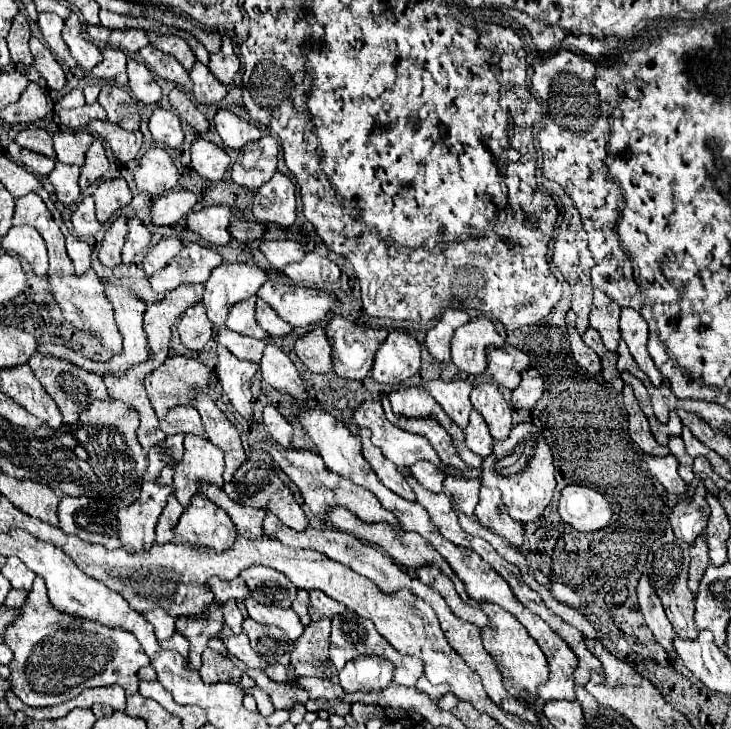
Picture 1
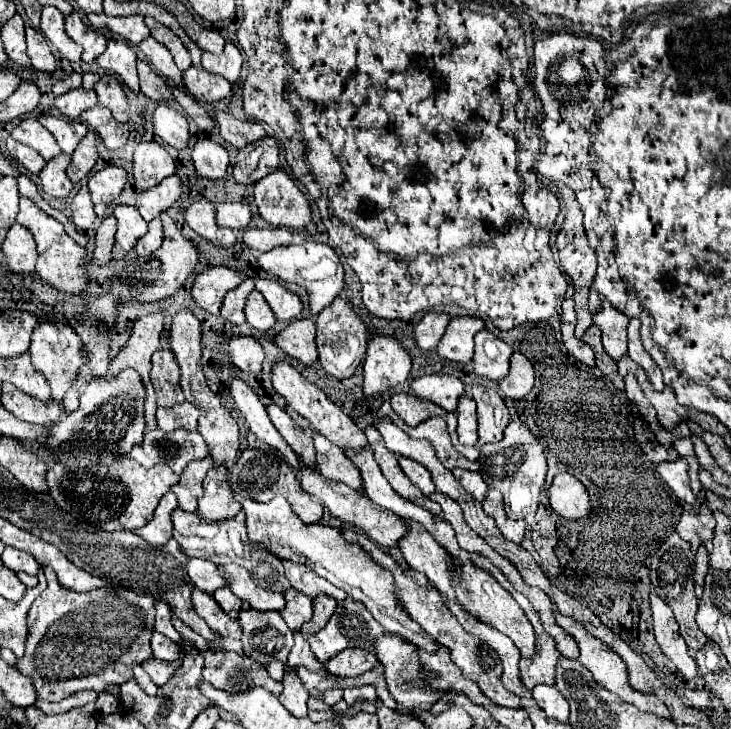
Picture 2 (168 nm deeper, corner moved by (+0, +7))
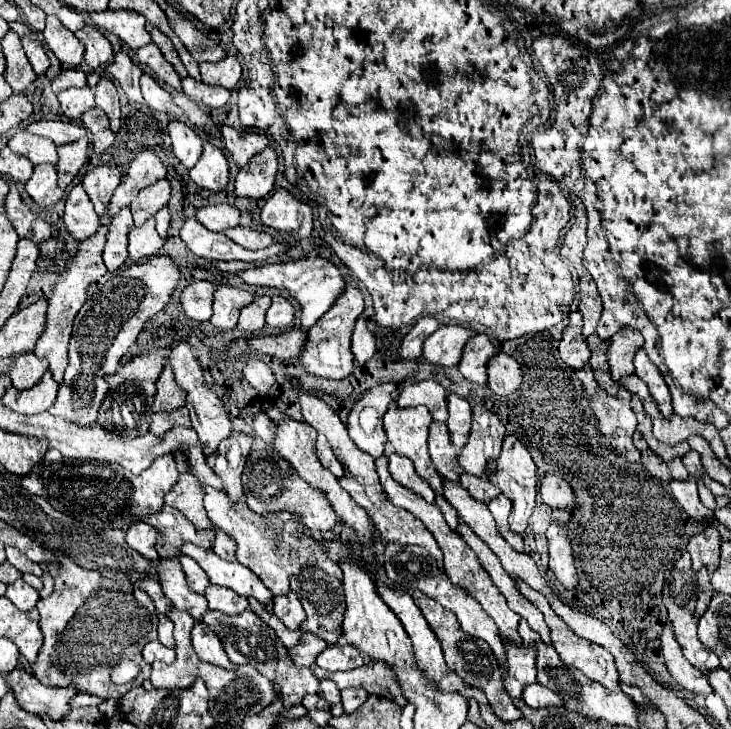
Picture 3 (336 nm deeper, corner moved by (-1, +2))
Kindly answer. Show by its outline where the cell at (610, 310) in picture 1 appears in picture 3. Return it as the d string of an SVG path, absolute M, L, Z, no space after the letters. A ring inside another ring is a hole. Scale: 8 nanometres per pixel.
M622 329L612 337L610 351L608 351L608 365L610 365L610 375L618 383L622 377L634 373L634 355L642 347L644 339L640 331L634 329Z

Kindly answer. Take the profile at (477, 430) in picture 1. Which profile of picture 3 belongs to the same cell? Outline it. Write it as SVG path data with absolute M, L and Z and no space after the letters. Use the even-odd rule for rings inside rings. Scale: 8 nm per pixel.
M450 393L446 395L448 401L448 431L450 431L450 441L454 447L462 449L466 445L468 433L470 433L470 421L472 421L472 409L466 399Z

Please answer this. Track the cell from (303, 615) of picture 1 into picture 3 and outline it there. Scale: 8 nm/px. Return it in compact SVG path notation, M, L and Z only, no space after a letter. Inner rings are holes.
M294 593L274 597L274 599L272 599L272 605L274 605L274 615L276 615L290 631L296 631L296 629L300 627L302 619L306 619L304 609L302 609L302 603L300 603L300 599L298 599Z

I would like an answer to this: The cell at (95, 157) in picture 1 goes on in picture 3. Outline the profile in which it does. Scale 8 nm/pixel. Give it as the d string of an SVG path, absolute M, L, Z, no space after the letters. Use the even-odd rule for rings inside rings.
M78 139L74 143L58 147L60 161L56 165L56 171L58 171L58 185L62 189L66 189L72 183L72 179L76 177L76 173L80 171L80 167L88 161L86 147L88 147L86 139Z

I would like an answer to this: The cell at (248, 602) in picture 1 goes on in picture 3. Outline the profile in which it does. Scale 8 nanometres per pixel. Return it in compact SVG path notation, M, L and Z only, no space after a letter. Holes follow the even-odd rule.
M184 543L182 555L196 559L198 565L204 569L204 573L208 575L210 583L228 587L244 597L254 595L264 605L272 601L272 593L264 587L264 583L258 579L258 575L254 575L248 567L242 567L242 563L224 561L214 551L206 551L204 547L198 547L194 543Z

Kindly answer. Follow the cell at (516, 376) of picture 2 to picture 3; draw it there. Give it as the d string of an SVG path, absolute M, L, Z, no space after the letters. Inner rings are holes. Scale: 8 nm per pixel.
M496 353L494 357L490 357L488 361L488 387L496 393L496 395L510 395L514 393L522 383L522 371L516 363L516 359L512 359L506 353Z

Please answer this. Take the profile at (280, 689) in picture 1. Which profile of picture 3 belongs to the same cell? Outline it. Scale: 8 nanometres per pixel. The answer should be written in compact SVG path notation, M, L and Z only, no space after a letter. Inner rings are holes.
M366 663L362 667L358 667L356 671L338 671L338 673L328 673L322 671L320 667L312 667L314 675L318 679L332 679L340 689L346 687L362 687L368 693L374 695L384 695L392 701L396 701L398 705L406 705L406 697L402 695L402 691L398 689L398 681L394 679L394 671L390 671L384 663Z

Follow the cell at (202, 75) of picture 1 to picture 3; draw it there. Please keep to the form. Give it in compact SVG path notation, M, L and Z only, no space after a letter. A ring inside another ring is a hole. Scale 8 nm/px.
M190 77L182 79L182 91L196 103L202 103L210 109L222 107L228 103L230 99L230 91L224 87L214 87L214 85L206 85L202 81L194 81Z

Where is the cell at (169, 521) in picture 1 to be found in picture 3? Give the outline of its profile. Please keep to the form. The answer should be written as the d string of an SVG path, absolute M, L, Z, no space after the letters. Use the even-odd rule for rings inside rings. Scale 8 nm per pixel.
M134 523L128 531L126 531L126 543L130 549L134 549L136 553L140 553L142 557L154 561L158 559L158 553L154 549L158 531L154 527L148 527L146 523Z

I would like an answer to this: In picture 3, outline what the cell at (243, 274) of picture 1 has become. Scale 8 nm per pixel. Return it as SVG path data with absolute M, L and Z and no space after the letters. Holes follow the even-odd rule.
M196 281L188 285L180 295L184 313L194 321L208 321L212 317L212 293L214 285L210 281Z

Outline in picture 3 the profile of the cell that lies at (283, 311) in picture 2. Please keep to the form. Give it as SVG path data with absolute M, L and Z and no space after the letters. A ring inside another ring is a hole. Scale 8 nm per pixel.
M282 295L272 297L272 305L266 311L266 325L274 329L286 329L294 319L294 307Z

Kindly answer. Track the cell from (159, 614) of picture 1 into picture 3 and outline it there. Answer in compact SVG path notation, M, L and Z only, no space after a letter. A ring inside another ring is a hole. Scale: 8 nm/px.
M160 615L160 623L158 623L158 641L162 641L166 647L174 647L174 637L172 637L172 629L174 629L174 623Z

